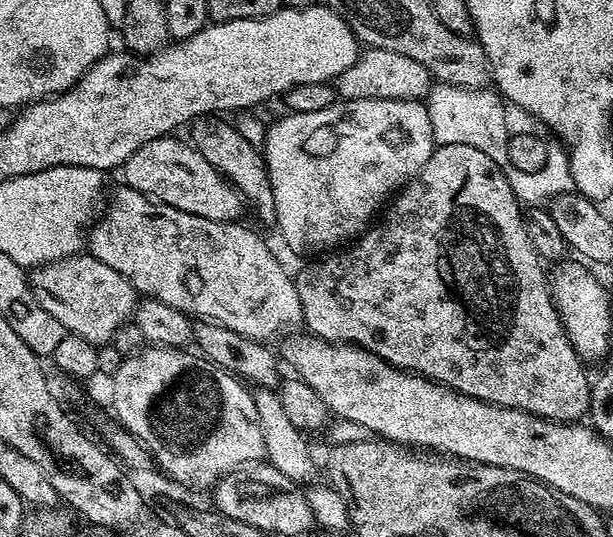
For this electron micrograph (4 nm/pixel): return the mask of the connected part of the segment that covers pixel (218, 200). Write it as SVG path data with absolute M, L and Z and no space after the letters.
M166 136L143 144L143 148L136 150L124 164L124 185L135 188L171 208L203 216L212 222L238 221L242 217L240 214L241 206L243 207L240 191L222 177L194 145L185 142L180 142L177 136Z

